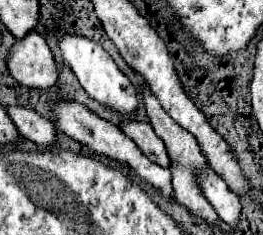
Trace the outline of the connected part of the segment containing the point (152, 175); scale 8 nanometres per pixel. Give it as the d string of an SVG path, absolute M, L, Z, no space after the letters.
M56 103L56 121L54 125L64 131L68 137L76 139L78 143L82 143L84 147L92 149L96 155L106 157L106 159L114 159L122 165L128 165L142 181L146 181L148 185L156 187L162 197L170 197L172 195L172 185L170 185L170 171L168 169L160 169L156 163L152 163L150 159L144 157L144 153L136 147L136 143L124 135L118 127L112 127L112 123L104 123L104 119L100 119L98 115L92 115L92 111L88 111L86 107L80 107L80 103Z

